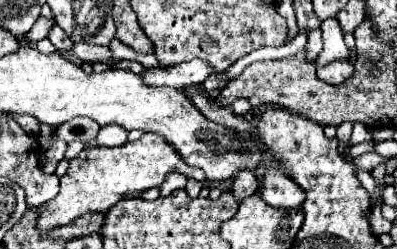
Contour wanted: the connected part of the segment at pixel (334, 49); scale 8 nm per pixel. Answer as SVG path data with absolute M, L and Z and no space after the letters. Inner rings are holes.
M336 17L323 21L321 30L324 33L324 49L318 55L316 65L324 65L326 61L332 61L332 59L348 59L348 47L344 45L342 30Z

